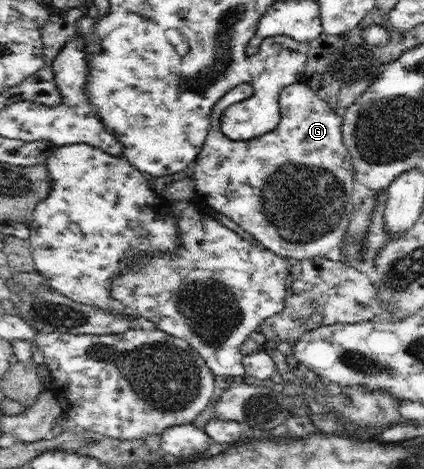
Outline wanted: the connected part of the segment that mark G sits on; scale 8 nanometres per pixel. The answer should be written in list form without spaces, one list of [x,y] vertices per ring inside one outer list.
[[[243,83],[226,92],[214,105],[203,148],[193,162],[197,199],[206,209],[228,216],[252,234],[258,244],[276,254],[296,260],[324,257],[332,248],[343,244],[355,211],[352,201],[354,169],[342,140],[343,117],[308,85],[295,83],[282,88],[278,94],[281,119],[274,130],[257,139],[232,140],[222,133],[220,116],[228,105],[246,99],[251,93],[251,87]]]

